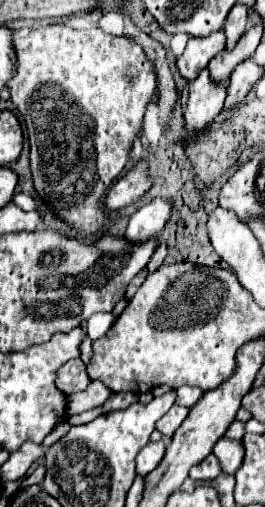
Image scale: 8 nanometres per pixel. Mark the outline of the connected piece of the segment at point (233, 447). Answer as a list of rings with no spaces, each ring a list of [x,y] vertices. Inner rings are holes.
[[[220,439],[214,445],[214,455],[220,461],[222,471],[234,475],[238,471],[238,467],[240,467],[242,459],[244,459],[242,441],[236,441],[236,439]]]

